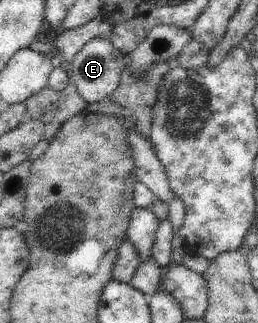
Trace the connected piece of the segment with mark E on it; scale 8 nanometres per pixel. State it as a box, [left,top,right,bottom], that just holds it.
[70,37,128,103]

